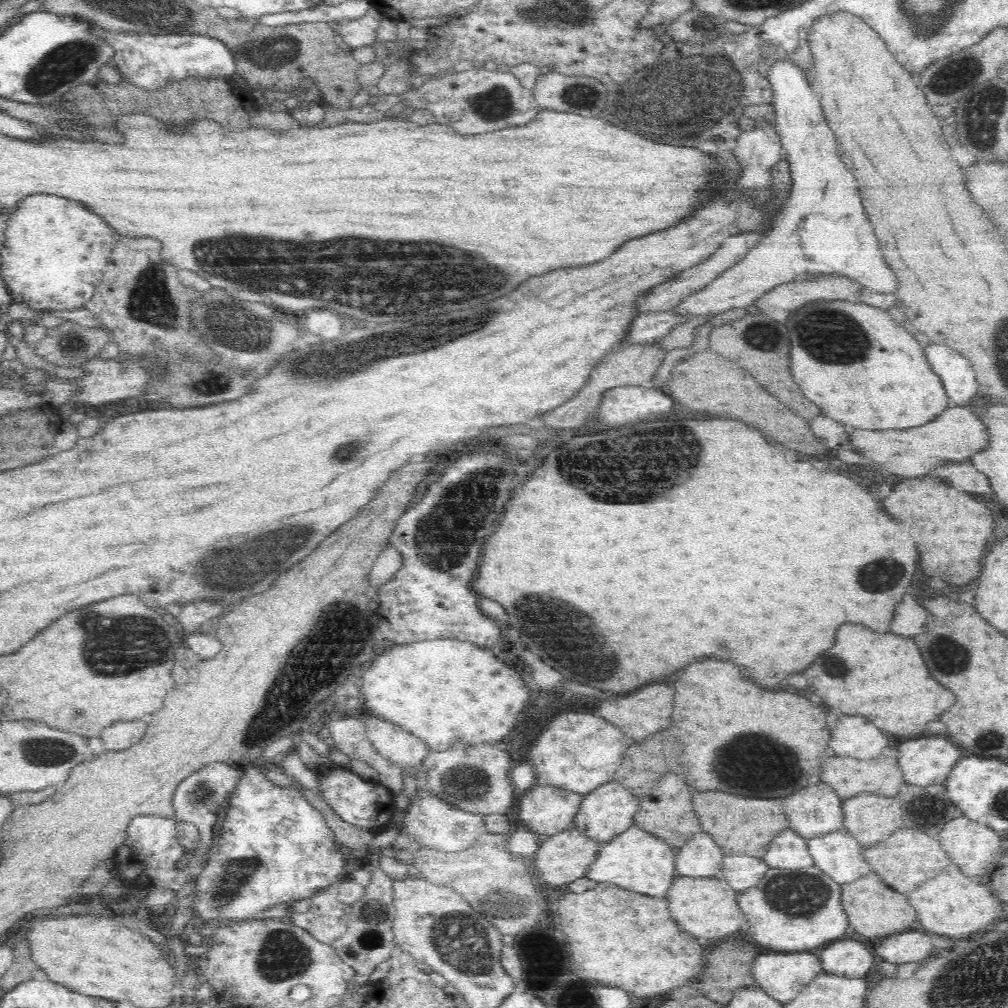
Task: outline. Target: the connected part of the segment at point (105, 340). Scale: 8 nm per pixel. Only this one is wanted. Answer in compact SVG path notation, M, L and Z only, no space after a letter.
M75 321L62 322L59 326L47 328L47 335L44 340L34 345L35 353L44 358L46 362L52 362L56 366L64 368L82 368L88 364L90 358L96 358L102 352L104 346L110 343L110 334L104 332L101 326L89 328Z

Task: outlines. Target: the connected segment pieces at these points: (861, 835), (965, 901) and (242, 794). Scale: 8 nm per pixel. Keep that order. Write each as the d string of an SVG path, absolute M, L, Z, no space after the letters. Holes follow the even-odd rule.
M863 792L842 802L844 826L862 846L872 846L892 836L902 826L904 814L896 797Z
M948 866L942 874L918 886L918 890L910 894L910 904L918 912L918 920L924 926L924 930L944 934L950 938L968 936L990 924L1000 914L1000 904L992 896L992 892L982 884L974 884L956 866ZM954 884L962 884L962 886L954 886Z
M245 761L238 766L243 774L230 794L230 806L220 828L222 837L218 842L218 851L206 860L205 867L196 878L192 908L194 918L203 921L216 919L224 923L238 922L260 914L274 904L308 900L316 892L336 886L348 875L342 853L335 849L335 834L314 805L289 783L284 790L276 789L262 774L263 765L259 762Z

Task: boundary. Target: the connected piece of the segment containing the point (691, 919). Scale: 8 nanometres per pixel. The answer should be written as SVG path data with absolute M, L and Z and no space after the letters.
M676 878L670 892L670 914L678 922L678 926L686 932L692 932L692 936L702 938L720 938L726 934L732 934L738 930L746 920L742 910L736 902L736 892L724 882L716 878Z

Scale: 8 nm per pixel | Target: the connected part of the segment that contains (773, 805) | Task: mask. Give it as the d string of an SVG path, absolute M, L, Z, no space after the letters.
M698 792L692 796L694 808L698 812L702 830L712 834L724 852L744 852L762 858L767 848L782 830L790 829L782 800L768 798L742 798L726 792Z

